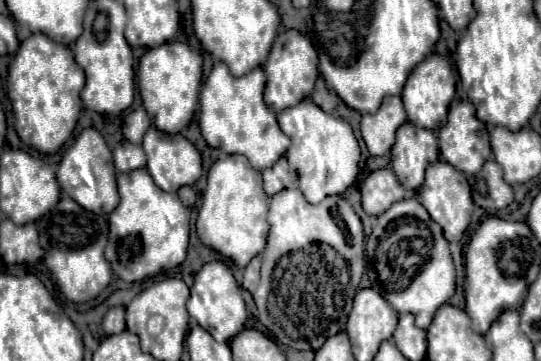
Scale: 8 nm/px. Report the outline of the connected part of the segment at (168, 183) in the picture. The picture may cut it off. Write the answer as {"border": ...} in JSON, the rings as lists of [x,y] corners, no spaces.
{"border":[[[150,127],[148,133],[144,135],[144,143],[142,143],[146,157],[148,157],[148,165],[146,169],[150,171],[152,179],[156,181],[156,185],[164,191],[178,191],[184,185],[194,185],[200,175],[202,175],[202,161],[200,161],[200,153],[196,151],[196,147],[182,135],[168,135],[156,127]]]}

